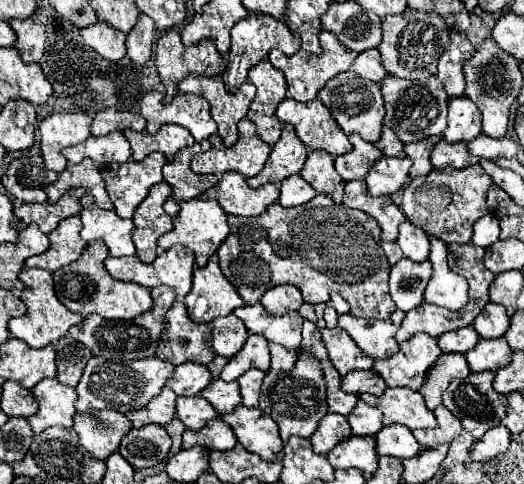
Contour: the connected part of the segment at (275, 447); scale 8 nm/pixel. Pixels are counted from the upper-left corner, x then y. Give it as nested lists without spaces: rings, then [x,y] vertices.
[[[238,405],[232,413],[222,417],[236,433],[238,441],[252,453],[260,455],[266,461],[282,459],[282,439],[278,435],[278,425],[270,415],[262,413],[258,407],[250,409]]]

